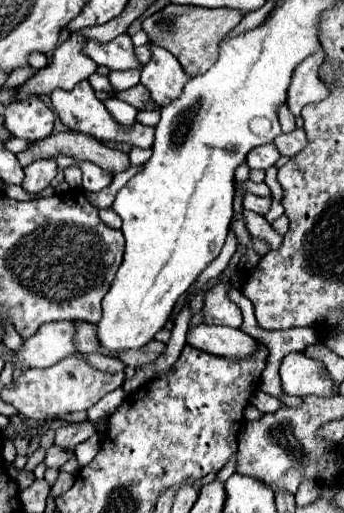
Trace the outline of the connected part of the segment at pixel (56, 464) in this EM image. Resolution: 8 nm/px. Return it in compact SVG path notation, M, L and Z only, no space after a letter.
M54 445L46 451L46 457L44 457L44 465L46 467L54 467L54 469L60 469L68 459L72 457L72 451L58 451Z

